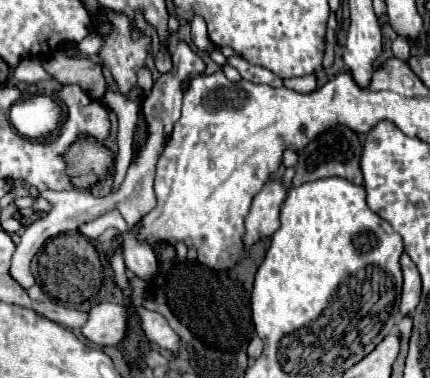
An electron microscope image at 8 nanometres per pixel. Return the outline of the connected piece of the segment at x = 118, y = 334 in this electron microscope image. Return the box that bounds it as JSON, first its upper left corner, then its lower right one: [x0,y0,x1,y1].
[82,303,128,345]

